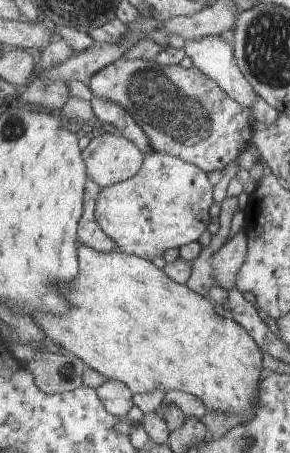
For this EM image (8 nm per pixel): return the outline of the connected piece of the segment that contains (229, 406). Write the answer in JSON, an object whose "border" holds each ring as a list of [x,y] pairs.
{"border":[[[79,245],[79,263],[80,272],[77,280],[73,284],[66,286],[62,293],[68,296],[71,303],[68,315],[59,315],[55,313],[39,311],[34,319],[36,323],[45,332],[47,339],[51,340],[56,346],[67,350],[72,355],[86,362],[87,366],[98,370],[102,375],[109,379],[120,380],[127,384],[133,394],[145,394],[152,390],[180,390],[194,395],[205,404],[207,410],[217,411],[218,413],[243,413],[251,419],[257,408],[260,406],[260,384],[263,382],[266,371],[263,367],[262,349],[257,341],[241,326],[234,318],[225,318],[215,312],[215,308],[211,307],[211,302],[197,292],[193,292],[190,288],[183,284],[179,284],[168,276],[163,269],[157,268],[151,260],[132,256],[120,251],[115,252],[99,252],[95,248]]]}

